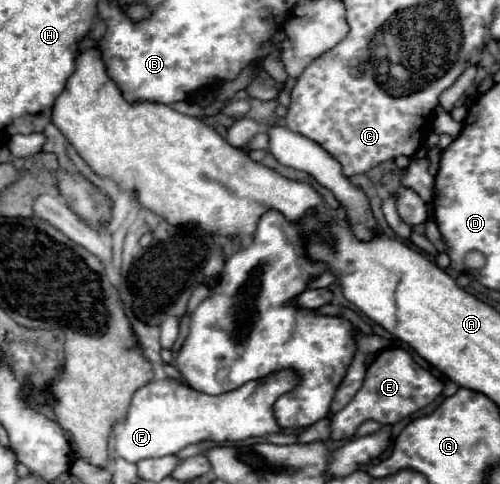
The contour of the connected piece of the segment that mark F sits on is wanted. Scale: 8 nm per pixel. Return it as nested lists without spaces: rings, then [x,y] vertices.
[[[289,368],[273,372],[263,380],[251,380],[231,392],[223,392],[217,396],[195,392],[195,388],[175,378],[149,382],[133,394],[127,418],[115,434],[115,452],[129,462],[139,462],[143,458],[177,454],[191,444],[223,444],[265,434],[277,434],[281,432],[281,428],[275,420],[273,404],[279,396],[291,392],[295,384],[299,384],[299,376]]]

